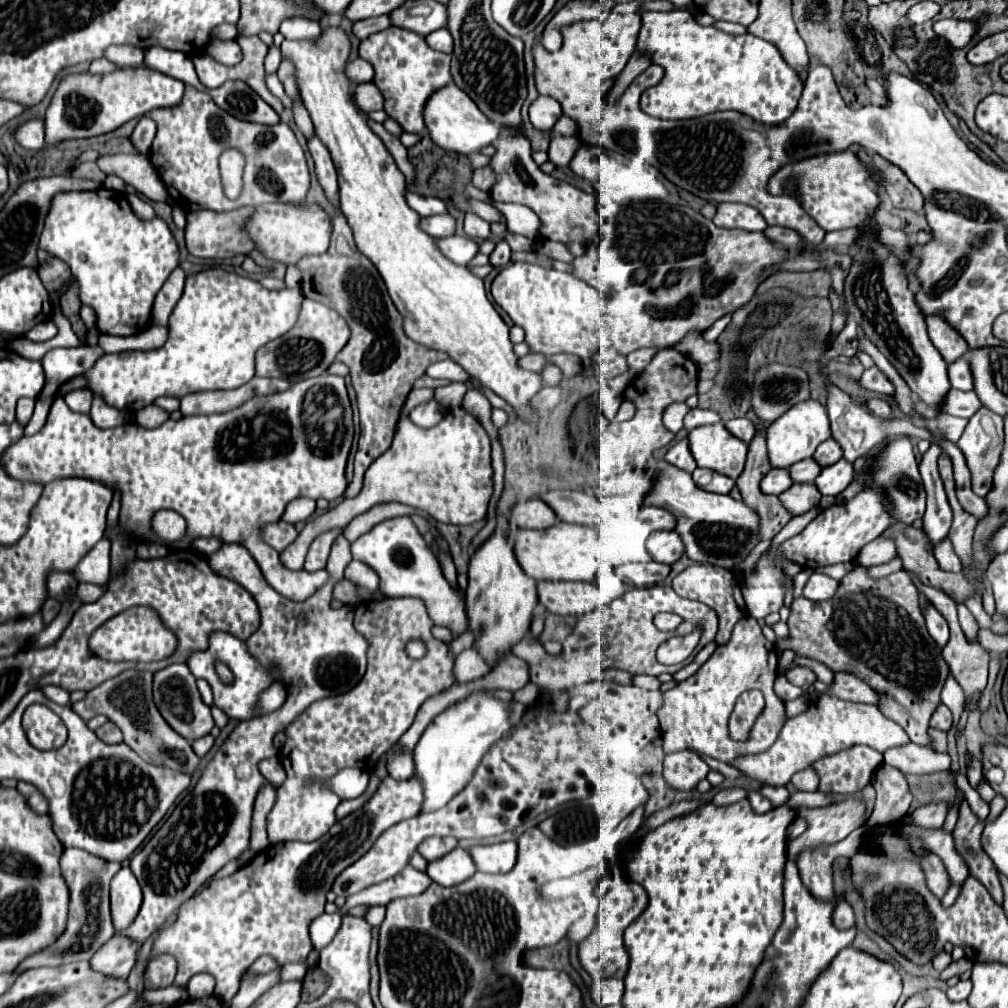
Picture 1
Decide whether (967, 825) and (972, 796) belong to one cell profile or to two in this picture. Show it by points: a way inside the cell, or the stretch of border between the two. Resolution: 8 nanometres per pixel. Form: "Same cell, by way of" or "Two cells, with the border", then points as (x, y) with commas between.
Two cells, with the border (966, 798), (968, 804), (970, 805), (970, 808), (972, 809), (973, 813), (978, 817), (979, 821), (985, 822)

